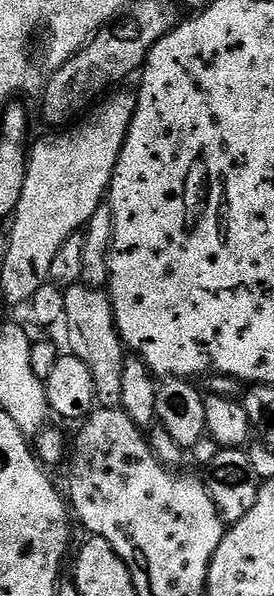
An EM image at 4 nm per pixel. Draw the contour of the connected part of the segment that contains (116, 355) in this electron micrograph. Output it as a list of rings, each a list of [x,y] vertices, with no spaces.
[[[85,285],[67,287],[65,292],[64,328],[66,327],[66,339],[70,342],[69,354],[84,361],[84,365],[88,365],[88,373],[92,373],[92,385],[96,385],[98,394],[97,406],[121,408],[122,374],[128,355],[124,350],[122,339],[118,336],[110,296],[105,290]]]

